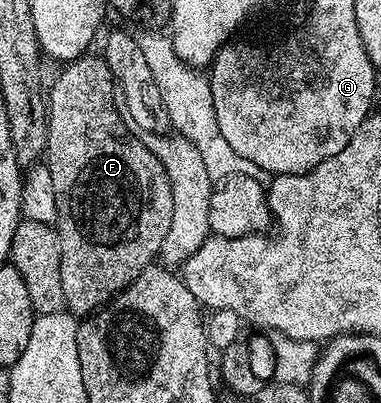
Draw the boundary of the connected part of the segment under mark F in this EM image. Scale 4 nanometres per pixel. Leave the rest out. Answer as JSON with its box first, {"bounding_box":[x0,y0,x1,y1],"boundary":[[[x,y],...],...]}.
{"bounding_box":[44,53,171,317],"boundary":[[[86,53],[80,55],[78,59],[68,60],[65,67],[57,75],[57,80],[53,83],[53,88],[47,91],[47,126],[45,129],[45,153],[44,162],[51,173],[51,182],[55,185],[55,205],[57,206],[57,236],[61,246],[61,264],[59,273],[63,281],[63,297],[66,308],[74,316],[84,317],[92,315],[94,311],[105,306],[109,300],[114,299],[124,287],[131,285],[143,269],[150,266],[160,256],[163,241],[167,241],[167,229],[171,229],[171,185],[167,181],[167,173],[155,157],[155,153],[147,142],[144,143],[142,136],[127,122],[122,108],[119,106],[118,96],[115,94],[115,84],[113,74],[107,65],[107,61],[100,55]]]}

